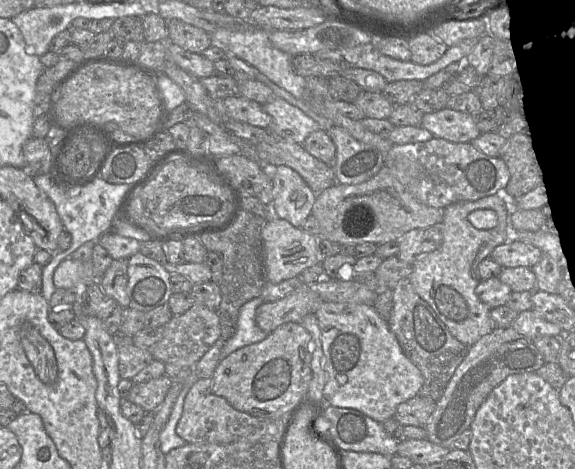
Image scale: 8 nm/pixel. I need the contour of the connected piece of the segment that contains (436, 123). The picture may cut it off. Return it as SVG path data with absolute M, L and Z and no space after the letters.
M447 107L424 114L421 127L431 132L436 138L454 143L471 143L481 134L472 115Z

